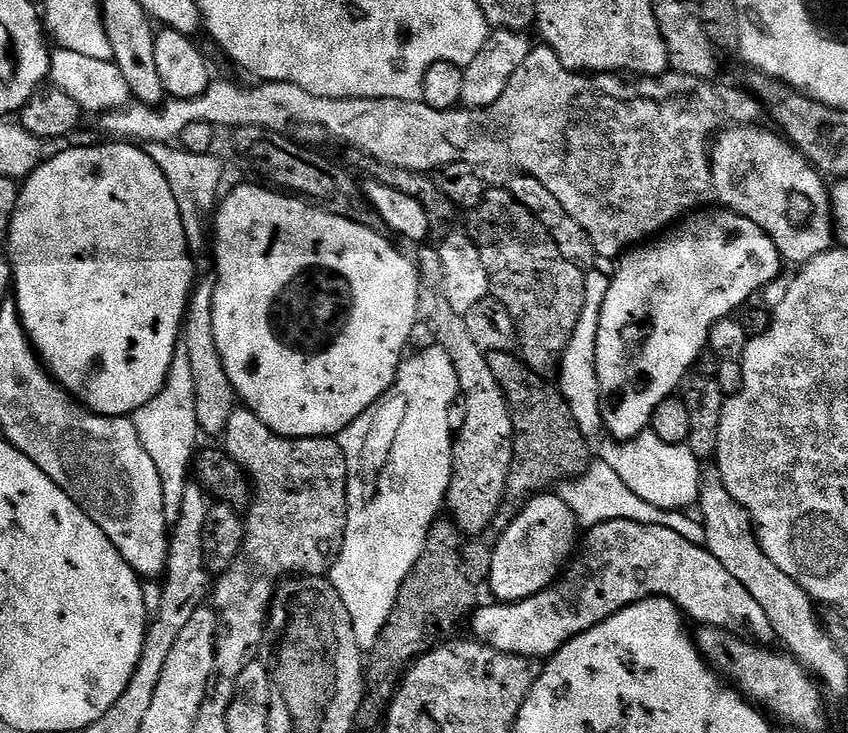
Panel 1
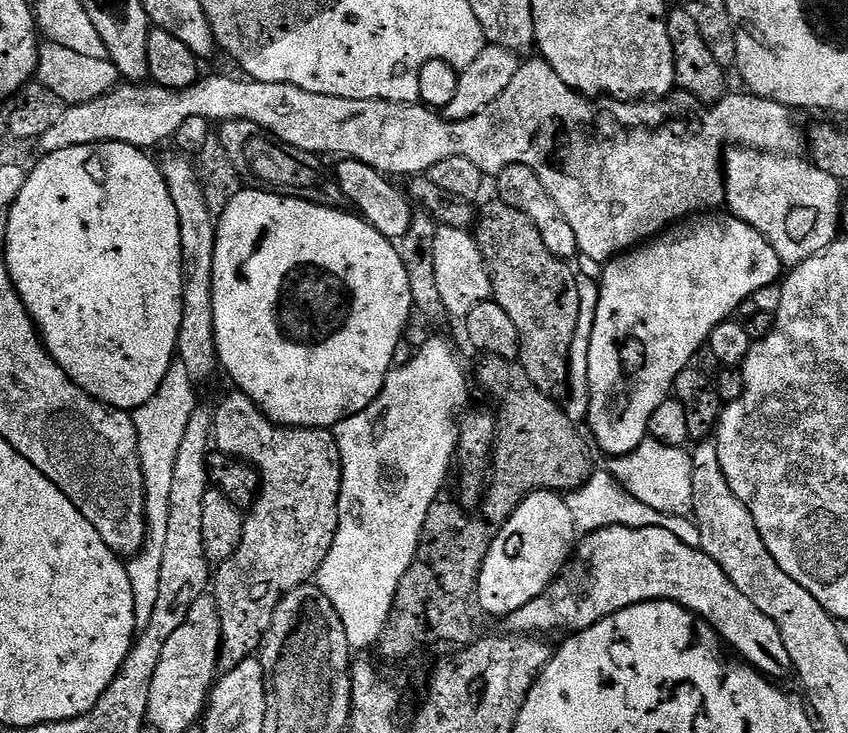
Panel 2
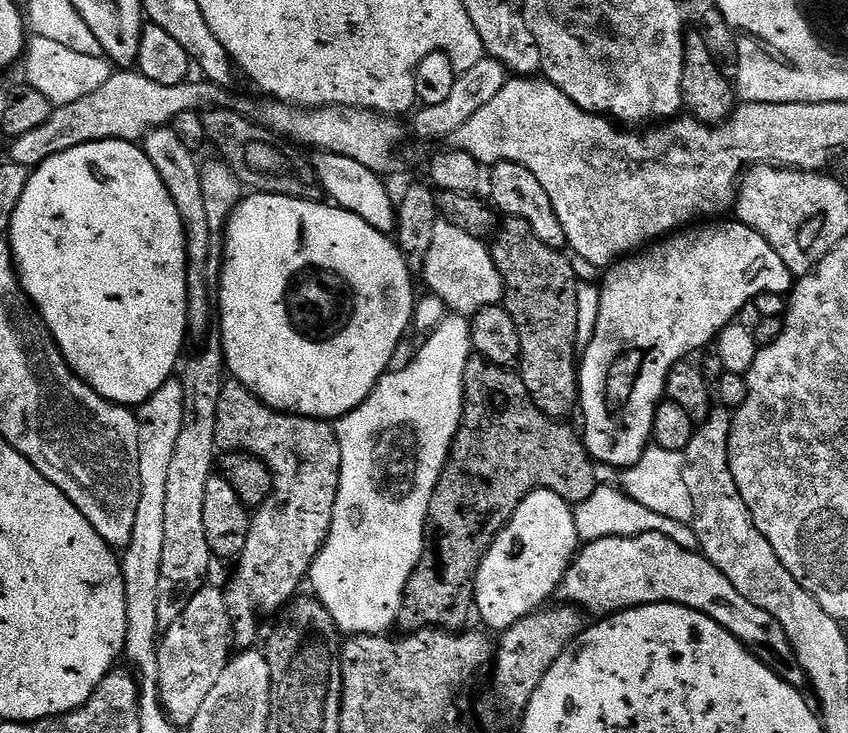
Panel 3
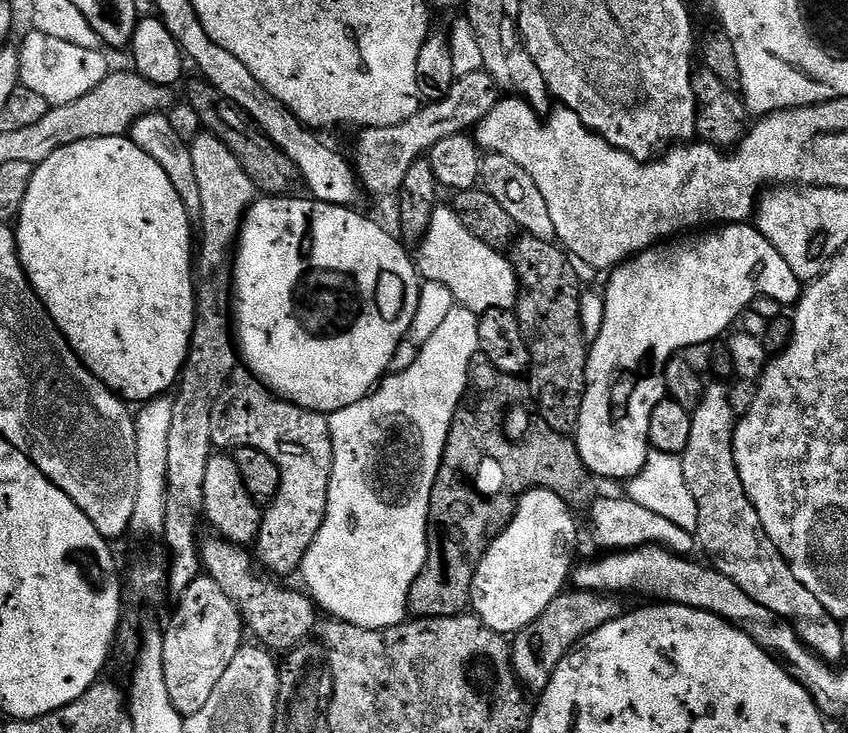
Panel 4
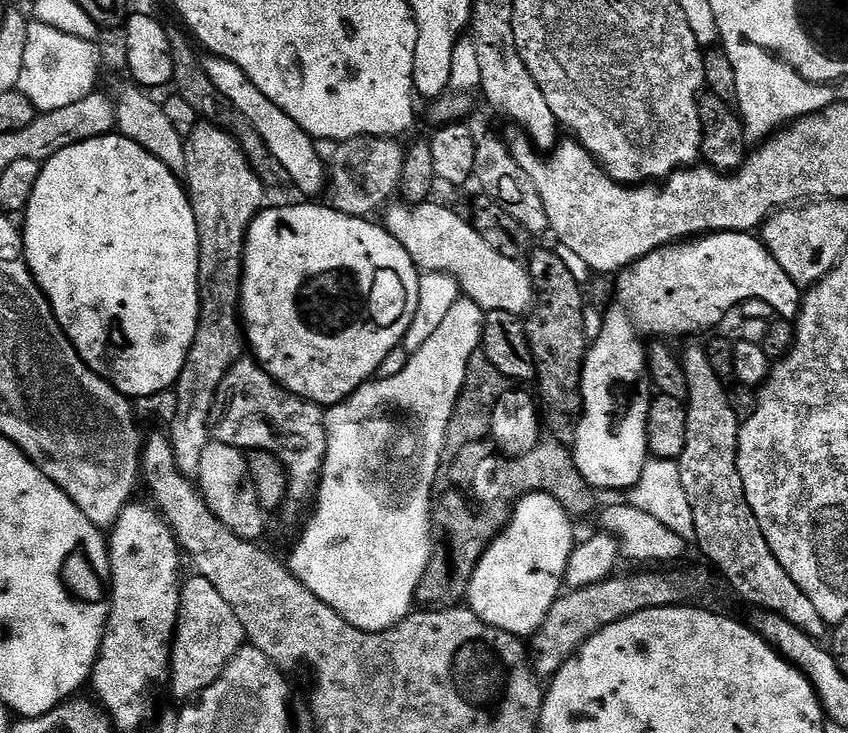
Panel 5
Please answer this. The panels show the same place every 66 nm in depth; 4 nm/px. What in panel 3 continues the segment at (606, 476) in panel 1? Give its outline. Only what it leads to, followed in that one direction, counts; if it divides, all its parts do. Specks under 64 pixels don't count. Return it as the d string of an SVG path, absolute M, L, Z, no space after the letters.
M598 486L594 490L594 494L590 494L590 498L586 498L585 504L579 505L578 536L581 541L601 540L611 536L637 536L647 532L662 534L666 538L670 538L670 542L678 542L678 546L691 552L697 551L700 547L698 538L689 525L674 522L674 518L666 518L662 514L654 514L654 510L646 510L646 506L631 500L619 487Z

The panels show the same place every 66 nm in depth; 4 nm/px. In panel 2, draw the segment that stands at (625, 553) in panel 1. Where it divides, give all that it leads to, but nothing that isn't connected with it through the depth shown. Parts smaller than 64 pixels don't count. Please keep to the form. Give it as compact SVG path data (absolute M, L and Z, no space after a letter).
M610 526L585 536L553 584L534 602L526 602L507 616L509 633L548 634L544 632L565 628L565 633L575 634L618 614L618 610L651 600L669 600L716 629L721 641L757 672L776 682L793 675L790 653L778 626L726 578L722 566L700 547L686 546L682 538L674 538L665 528Z

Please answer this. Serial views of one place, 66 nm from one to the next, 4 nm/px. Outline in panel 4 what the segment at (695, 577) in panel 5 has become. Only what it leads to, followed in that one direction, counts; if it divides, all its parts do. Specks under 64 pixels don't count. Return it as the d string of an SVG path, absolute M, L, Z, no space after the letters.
M565 590L542 610L542 614L530 626L515 633L512 645L512 668L516 671L516 679L529 693L543 693L550 682L558 662L576 643L589 636L594 630L606 626L606 622L614 622L624 615L626 605L623 599L612 594L597 594L595 592L581 592L579 590Z

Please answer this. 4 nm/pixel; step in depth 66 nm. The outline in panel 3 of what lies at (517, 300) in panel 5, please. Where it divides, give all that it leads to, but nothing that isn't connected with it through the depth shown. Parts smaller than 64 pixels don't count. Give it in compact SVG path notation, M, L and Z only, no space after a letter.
M447 222L434 226L434 243L430 245L430 254L426 254L424 259L422 275L431 295L442 298L446 306L460 303L465 308L461 309L468 314L500 304L504 298L504 282L500 279L500 271L494 266L489 245Z

